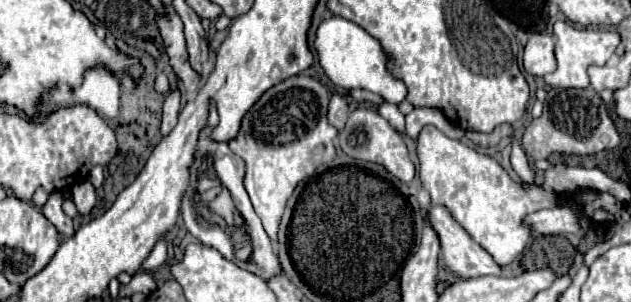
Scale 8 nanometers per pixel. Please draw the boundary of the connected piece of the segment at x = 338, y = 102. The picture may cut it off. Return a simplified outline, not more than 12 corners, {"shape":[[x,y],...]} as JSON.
{"shape":[[333,95],[327,121],[343,131],[347,121],[345,95]]}

